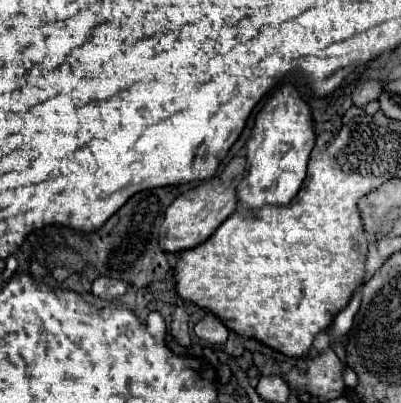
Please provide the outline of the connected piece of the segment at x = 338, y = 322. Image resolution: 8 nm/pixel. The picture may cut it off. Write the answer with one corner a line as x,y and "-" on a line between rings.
356,289
352,293
348,305
336,315
336,319
334,319
334,337
344,337
350,331
354,313
358,311
358,305
360,305
360,289

